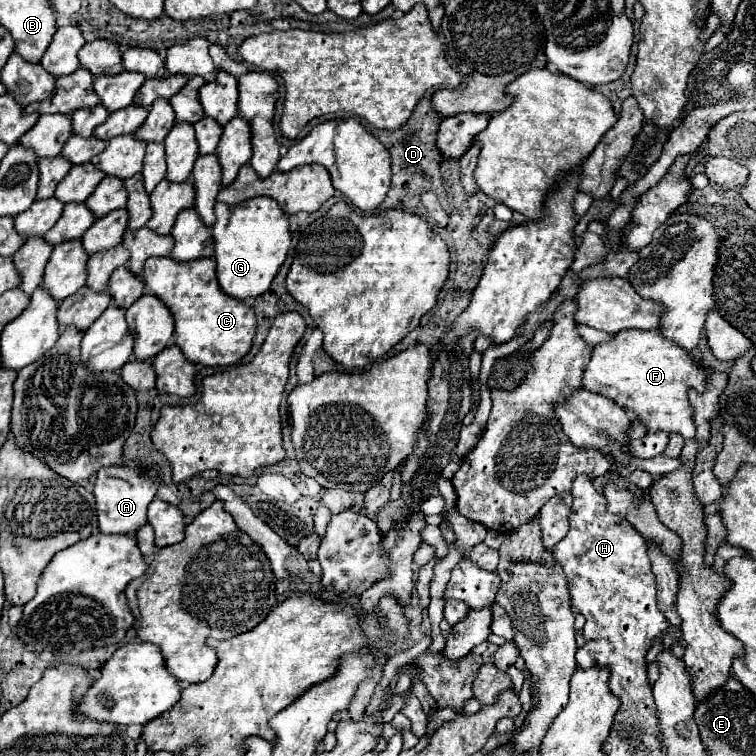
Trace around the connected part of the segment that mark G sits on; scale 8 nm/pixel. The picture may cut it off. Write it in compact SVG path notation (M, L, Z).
M253 197L239 205L215 203L215 215L217 223L213 225L213 257L217 261L217 279L223 293L233 295L235 299L247 299L265 293L289 251L291 235L285 213L273 199Z

